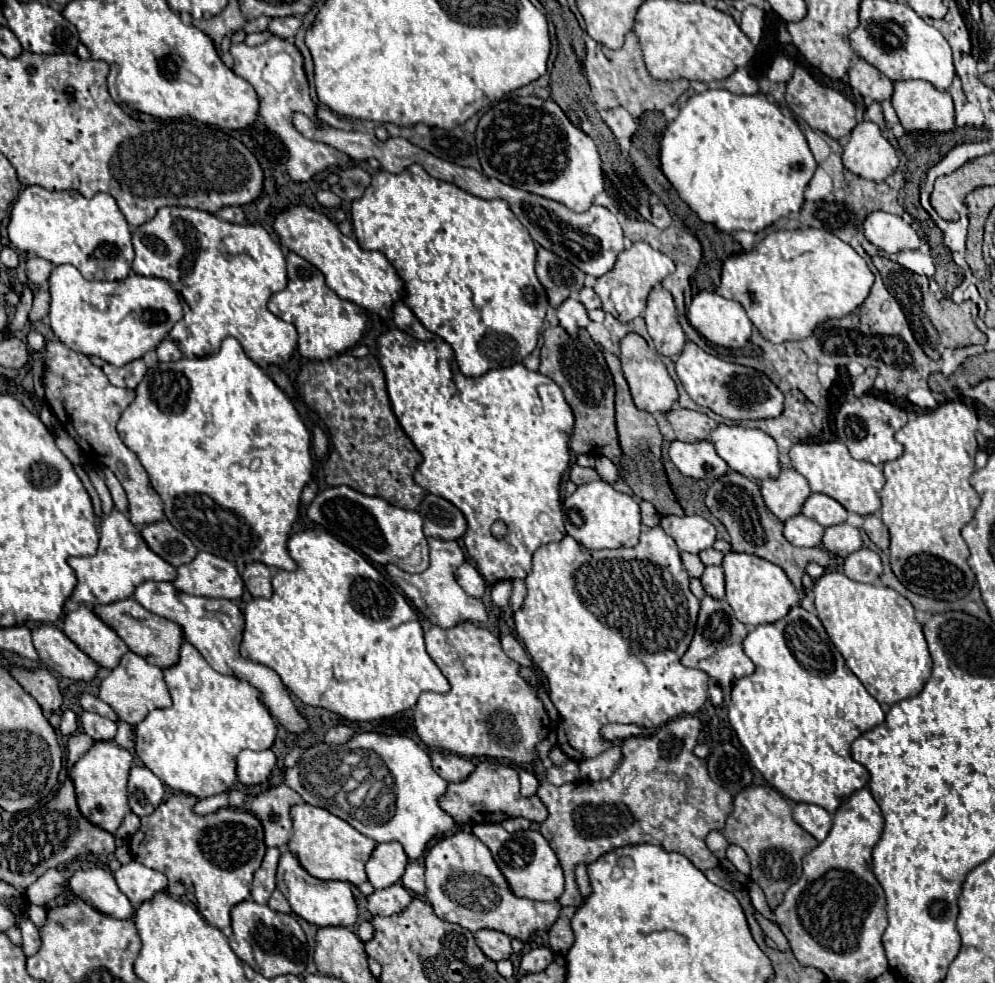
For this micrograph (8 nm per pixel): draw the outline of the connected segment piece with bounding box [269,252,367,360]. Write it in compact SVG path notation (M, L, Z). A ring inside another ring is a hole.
M289 252L287 276L289 276L289 282L285 290L271 296L269 310L273 314L279 314L281 320L295 324L297 336L299 336L297 352L303 358L327 360L349 350L361 340L365 324L367 324L367 312L349 300L341 300L331 288L327 288L323 274L313 264Z

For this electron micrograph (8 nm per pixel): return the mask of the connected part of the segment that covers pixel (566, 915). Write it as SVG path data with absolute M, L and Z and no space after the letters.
M569 906L569 908L561 908L559 918L555 920L555 924L549 930L549 946L553 952L565 954L571 946L573 946L573 930L571 930L571 918L575 914L577 908Z

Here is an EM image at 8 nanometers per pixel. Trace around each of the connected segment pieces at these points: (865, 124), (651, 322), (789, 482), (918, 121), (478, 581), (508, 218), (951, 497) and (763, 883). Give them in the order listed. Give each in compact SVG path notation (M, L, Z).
M863 120L849 134L843 164L861 178L881 182L897 170L899 158L891 142L883 138L879 126L871 120Z
M661 284L653 286L653 290L649 292L647 310L643 318L645 318L649 336L653 338L657 352L669 358L677 358L683 350L685 334L677 322L677 310L675 310L673 296Z
M781 468L777 478L765 478L759 482L761 496L767 508L779 518L787 520L801 512L801 504L811 494L807 480L795 468Z
M901 80L895 82L895 92L891 98L891 104L897 112L897 118L901 126L907 132L947 132L955 126L955 112L953 112L953 100L949 92L937 92L929 82L925 80Z
M463 562L457 568L457 582L473 598L481 598L485 594L485 580L477 572L477 568L473 564L469 564L469 562Z
M411 164L409 168L405 168L405 172L401 174L391 174L387 170L377 170L371 176L371 184L367 186L367 190L363 192L361 198L353 200L351 206L351 218L353 218L353 232L357 236L357 242L365 248L365 250L379 250L385 254L385 258L393 264L393 268L397 270L401 282L403 282L403 300L405 304L411 308L411 312L419 318L419 322L433 332L435 336L443 338L455 352L459 370L465 376L481 376L489 370L495 368L507 368L513 364L519 364L527 354L531 354L537 346L539 334L543 330L543 322L545 322L545 312L547 312L547 294L545 288L541 286L541 282L535 276L535 244L529 236L529 232L525 232L525 226L517 220L517 216L513 216L513 212L509 210L509 206L503 200L483 200L477 198L465 190L461 190L459 186L451 184L451 182L443 182L437 180L433 176L429 176L423 166L419 164Z
M945 402L927 414L908 412L908 417L907 424L895 434L895 440L903 444L905 452L901 458L885 464L887 484L879 492L883 502L881 520L891 534L891 568L897 580L915 594L933 600L959 600L965 598L975 584L975 576L967 564L969 548L961 538L961 528L973 518L979 504L979 496L969 484L978 451L975 439L978 417L963 402Z
M749 786L735 794L723 836L729 844L741 846L747 852L751 862L751 880L763 888L769 906L777 906L783 900L785 890L799 880L801 858L817 846L817 840L793 820L789 800L771 786Z

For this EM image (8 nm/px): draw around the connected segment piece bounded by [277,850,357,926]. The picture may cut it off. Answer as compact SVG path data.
M287 850L279 858L277 868L277 888L283 892L287 902L291 904L291 910L301 916L303 920L317 924L317 926L353 926L357 920L357 904L353 898L353 892L347 882L325 882L319 878L313 878L297 860L297 856Z

